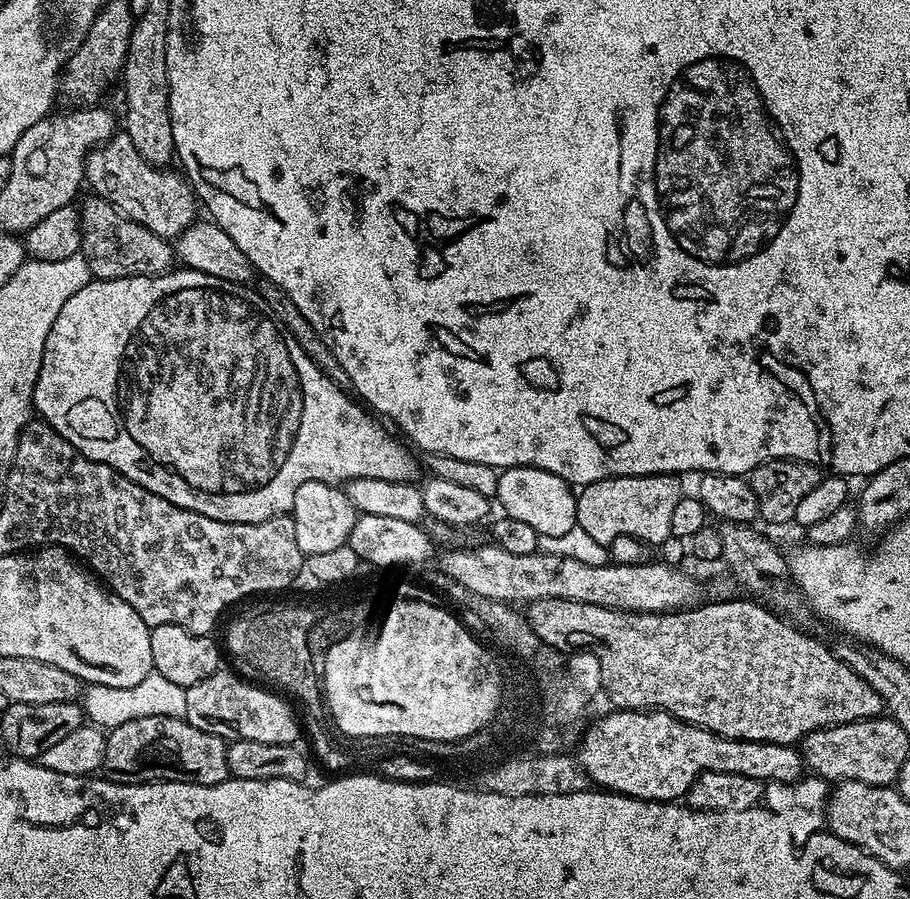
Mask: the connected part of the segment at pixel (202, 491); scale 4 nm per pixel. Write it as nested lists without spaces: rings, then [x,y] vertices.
[[[183,266],[160,276],[89,280],[82,290],[78,290],[78,294],[66,301],[66,306],[62,306],[60,316],[54,318],[50,326],[50,334],[46,334],[38,382],[32,395],[35,415],[62,434],[62,438],[66,438],[66,442],[70,442],[70,446],[77,448],[86,458],[118,470],[130,478],[130,482],[150,490],[150,494],[158,494],[158,498],[166,498],[166,502],[174,506],[206,514],[206,518],[227,524],[257,524],[291,513],[294,494],[298,494],[298,486],[302,486],[302,482],[326,482],[340,486],[358,478],[382,478],[386,482],[403,484],[415,481],[420,468],[412,457],[413,449],[407,443],[399,444],[363,403],[357,402],[341,385],[334,383],[310,359],[306,350],[294,342],[292,335],[284,331],[281,321],[260,299],[259,291],[252,289],[251,292],[250,289],[243,284],[231,284],[222,278]]]

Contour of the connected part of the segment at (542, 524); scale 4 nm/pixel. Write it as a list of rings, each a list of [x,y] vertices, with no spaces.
[[[522,466],[506,468],[500,472],[498,490],[495,499],[500,500],[503,515],[519,518],[522,522],[534,526],[539,536],[557,536],[567,534],[576,527],[576,498],[573,485],[568,484],[558,474],[550,474],[550,470]]]

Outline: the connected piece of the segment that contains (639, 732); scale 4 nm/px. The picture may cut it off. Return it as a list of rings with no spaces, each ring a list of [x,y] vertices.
[[[612,710],[601,720],[593,719],[578,743],[578,759],[582,770],[597,789],[618,792],[639,800],[676,802],[687,797],[690,786],[704,772],[746,774],[765,782],[794,782],[805,775],[804,760],[791,744],[767,744],[753,740],[731,740],[705,728],[695,728],[668,712],[659,710]]]

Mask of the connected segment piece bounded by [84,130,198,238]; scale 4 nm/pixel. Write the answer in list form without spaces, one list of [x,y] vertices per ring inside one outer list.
[[[120,130],[105,144],[92,149],[84,164],[84,179],[95,195],[110,202],[123,216],[128,216],[154,234],[175,238],[196,223],[198,201],[187,179],[179,171],[168,171],[172,170],[146,162],[146,158],[134,150],[134,142],[127,132]]]

